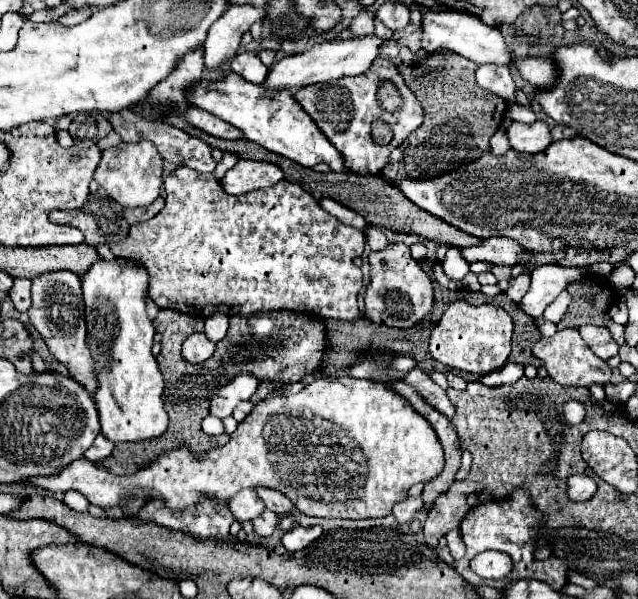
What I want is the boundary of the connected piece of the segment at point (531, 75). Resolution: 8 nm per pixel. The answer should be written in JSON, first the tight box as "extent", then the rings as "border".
{"extent":[517,57,553,87],"border":[[[525,57],[517,61],[519,73],[523,79],[527,79],[533,87],[535,85],[549,85],[551,75],[553,75],[553,61],[549,57]]]}

